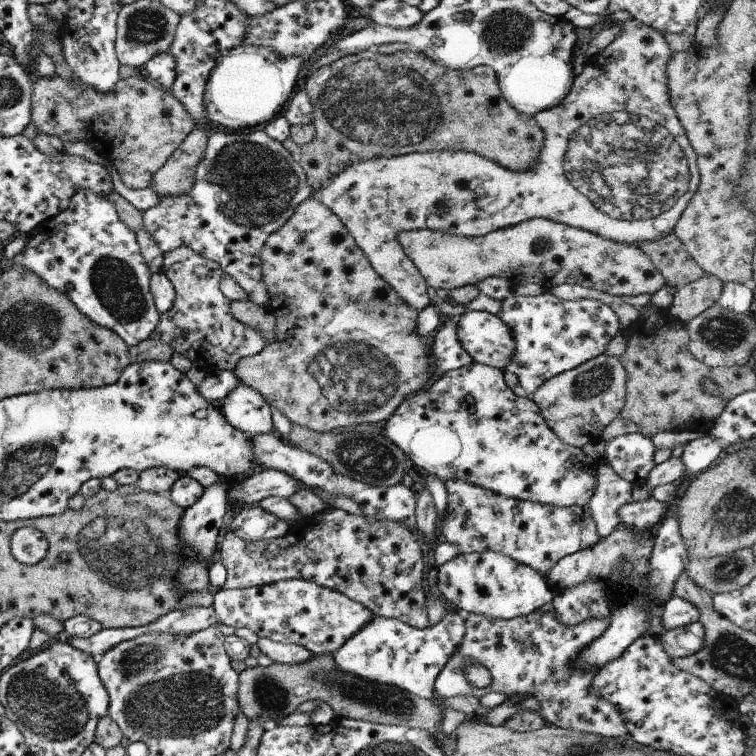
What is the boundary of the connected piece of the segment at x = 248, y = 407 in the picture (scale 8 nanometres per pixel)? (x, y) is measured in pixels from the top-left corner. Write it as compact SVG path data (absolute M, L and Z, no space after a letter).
M239 384L226 396L221 412L228 424L250 436L275 430L272 424L271 406L248 384Z

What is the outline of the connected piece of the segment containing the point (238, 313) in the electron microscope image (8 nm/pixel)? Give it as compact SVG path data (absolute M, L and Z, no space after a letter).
M250 300L232 301L230 314L246 326L253 328L269 343L274 340L276 334L277 318L265 307L258 306Z

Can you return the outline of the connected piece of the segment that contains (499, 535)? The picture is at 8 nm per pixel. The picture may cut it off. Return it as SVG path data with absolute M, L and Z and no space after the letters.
M447 480L445 487L448 491L449 505L447 506L447 513L441 520L443 524L442 534L448 543L456 546L459 554L482 551L504 553L516 562L525 564L546 577L549 570L561 558L578 552L582 548L591 547L600 539L589 505L564 508L554 505L548 506L534 501L516 500L492 492L490 489L459 480Z

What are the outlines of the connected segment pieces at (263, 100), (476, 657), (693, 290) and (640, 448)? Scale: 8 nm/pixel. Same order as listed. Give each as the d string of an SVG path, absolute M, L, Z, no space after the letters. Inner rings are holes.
M240 45L229 50L213 68L206 83L204 100L207 119L216 128L242 131L266 124L282 114L286 101L294 93L296 76L302 68L302 57L276 59L271 49L256 45Z
M534 611L528 616L511 619L492 619L467 613L464 619L463 641L435 680L437 698L472 695L481 699L489 692L503 692L507 697L535 696L541 702L538 713L546 724L601 737L620 739L629 736L620 710L591 692L591 682L598 671L575 666L582 648L588 647L607 630L609 618L589 618L572 626L563 625L552 611ZM466 663L480 663L486 667L491 674L491 683L483 689L474 688L465 677Z
M710 273L691 282L685 289L679 289L673 295L669 314L676 320L687 323L714 303L718 302L723 291L723 282Z
M642 432L628 433L608 442L605 448L605 462L629 483L639 484L647 479L650 471L656 466L654 463L656 450L650 435Z

